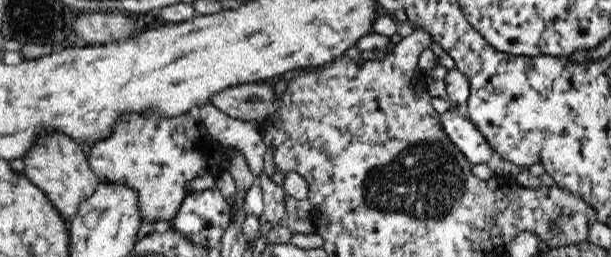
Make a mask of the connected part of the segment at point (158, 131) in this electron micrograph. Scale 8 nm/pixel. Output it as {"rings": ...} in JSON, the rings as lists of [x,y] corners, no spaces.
{"rings":[[[153,110],[125,112],[116,119],[115,129],[110,136],[91,142],[88,147],[90,168],[100,182],[126,185],[136,191],[142,223],[149,223],[149,221],[161,223],[161,221],[173,219],[175,213],[179,211],[183,199],[193,192],[187,189],[187,185],[193,179],[203,177],[203,175],[215,177],[227,169],[226,145],[210,136],[204,123],[193,111],[174,116],[155,114]]]}

